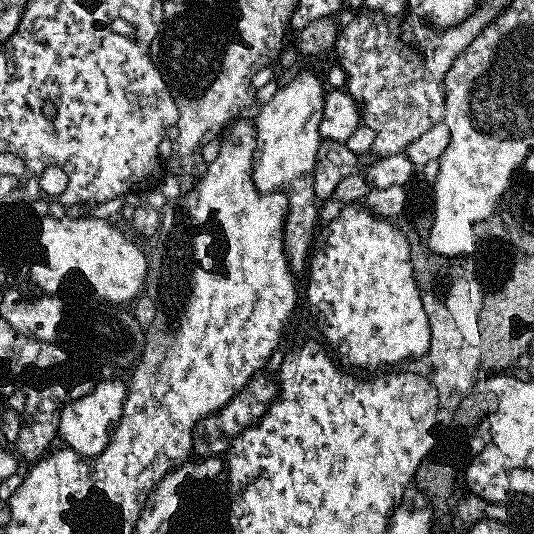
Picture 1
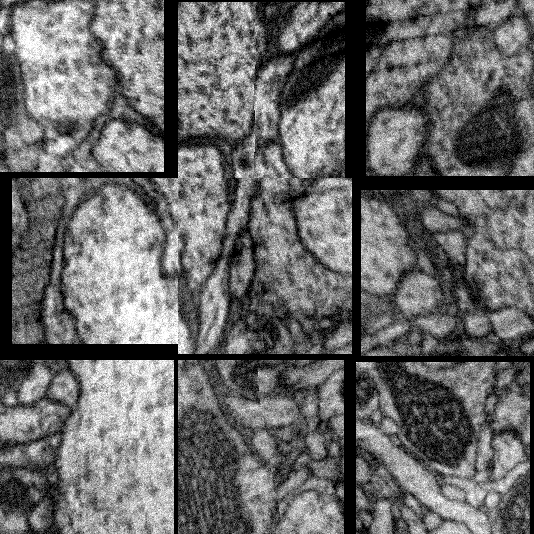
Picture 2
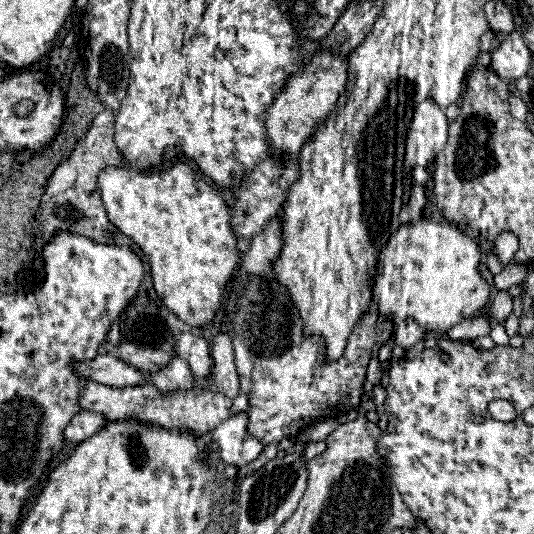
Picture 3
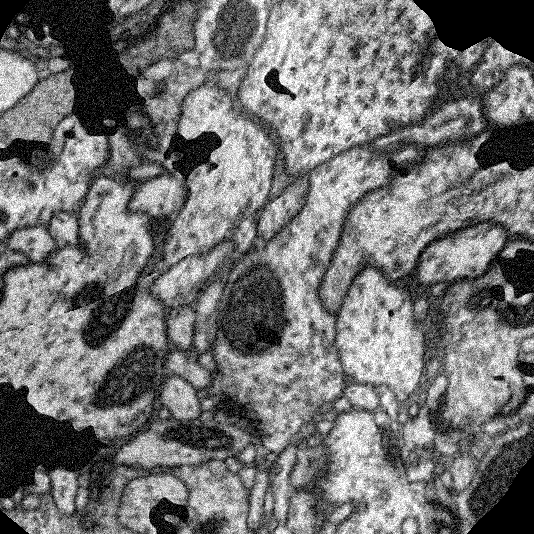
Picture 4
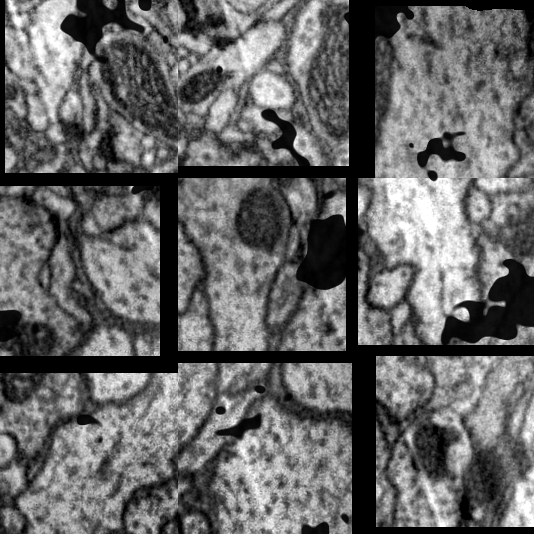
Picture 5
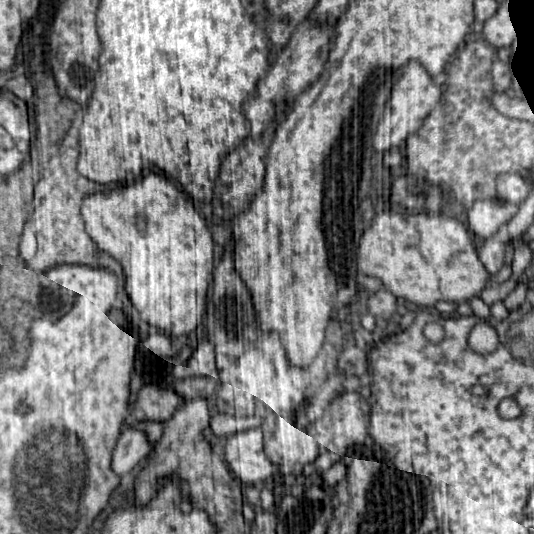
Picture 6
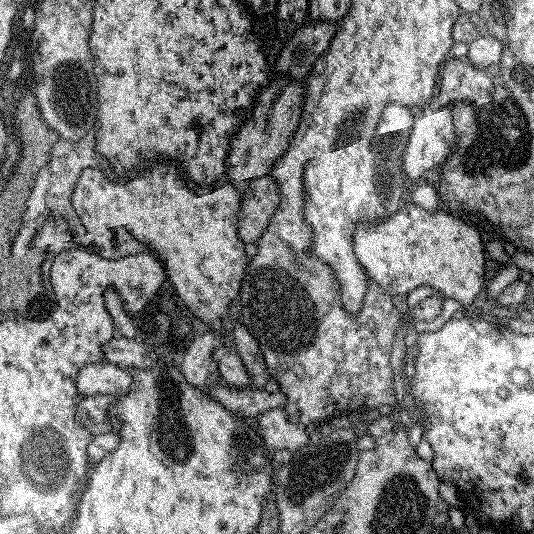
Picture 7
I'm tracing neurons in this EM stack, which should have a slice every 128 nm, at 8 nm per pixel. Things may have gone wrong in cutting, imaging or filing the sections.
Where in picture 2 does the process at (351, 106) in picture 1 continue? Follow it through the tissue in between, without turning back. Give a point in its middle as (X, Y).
(278, 411)

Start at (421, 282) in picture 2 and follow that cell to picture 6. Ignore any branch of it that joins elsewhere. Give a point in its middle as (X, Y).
(380, 305)

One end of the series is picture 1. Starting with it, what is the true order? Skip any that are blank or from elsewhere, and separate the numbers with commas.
1, 6, 3, 7, 4, 5, 2

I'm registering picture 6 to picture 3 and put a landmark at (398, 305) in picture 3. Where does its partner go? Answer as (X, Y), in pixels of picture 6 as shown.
(372, 280)

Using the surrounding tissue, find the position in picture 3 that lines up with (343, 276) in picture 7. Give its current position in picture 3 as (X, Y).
(334, 294)

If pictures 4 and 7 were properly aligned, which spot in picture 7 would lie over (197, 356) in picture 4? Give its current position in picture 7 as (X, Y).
(276, 382)

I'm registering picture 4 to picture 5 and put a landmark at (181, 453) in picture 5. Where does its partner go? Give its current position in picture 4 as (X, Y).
(449, 137)

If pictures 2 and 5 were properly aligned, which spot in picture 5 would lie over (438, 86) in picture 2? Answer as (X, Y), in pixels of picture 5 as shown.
(79, 406)

